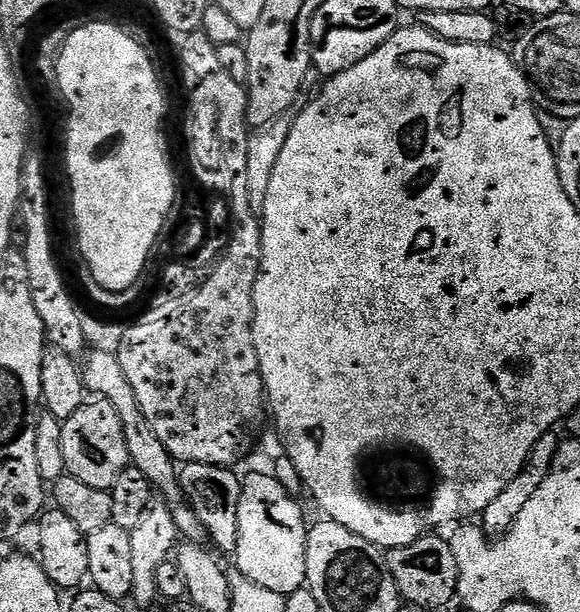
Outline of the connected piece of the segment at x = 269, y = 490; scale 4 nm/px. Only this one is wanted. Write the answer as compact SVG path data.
M273 473L250 474L242 482L240 536L236 566L250 581L282 595L306 586L306 532L299 499L277 482Z

